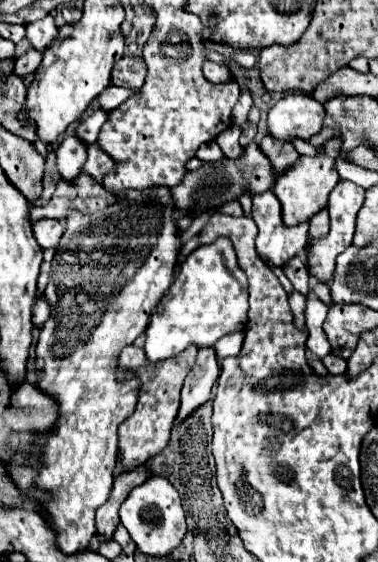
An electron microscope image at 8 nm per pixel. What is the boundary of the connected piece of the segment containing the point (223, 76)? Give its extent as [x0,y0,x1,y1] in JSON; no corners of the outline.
[203,61,233,83]

